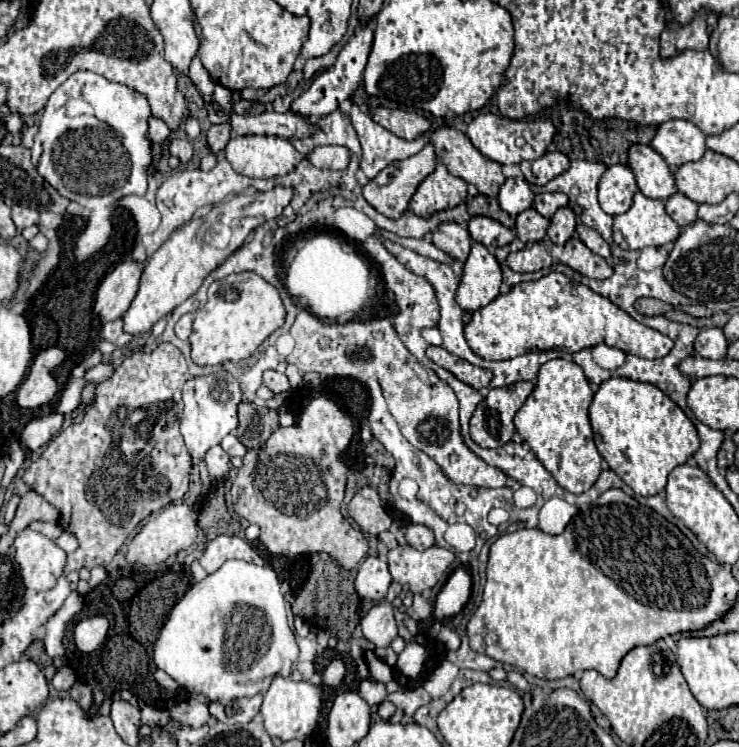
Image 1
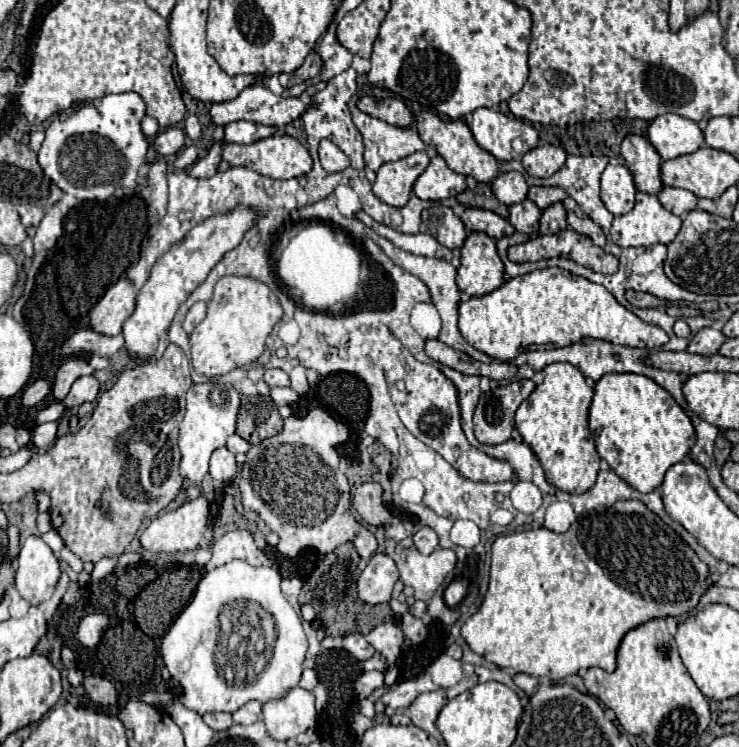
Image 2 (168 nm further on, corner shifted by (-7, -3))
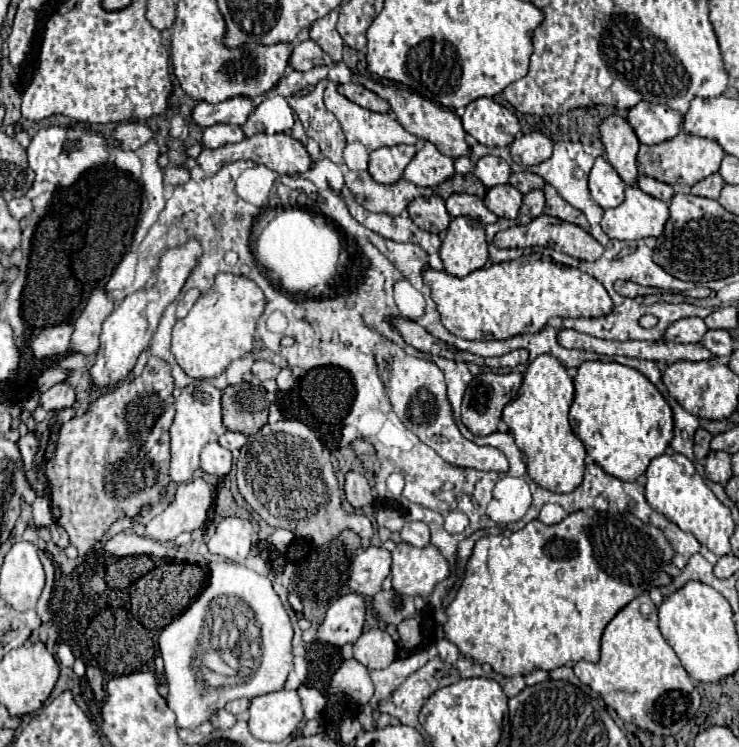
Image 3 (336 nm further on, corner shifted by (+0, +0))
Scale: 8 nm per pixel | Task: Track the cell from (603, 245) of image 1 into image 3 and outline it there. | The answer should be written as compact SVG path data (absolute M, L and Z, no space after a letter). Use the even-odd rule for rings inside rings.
M546 184L546 188L544 188L544 196L546 196L546 214L548 216L554 216L564 222L582 226L584 230L590 230L586 216L582 216L582 212L578 212L574 206L570 206L550 184Z

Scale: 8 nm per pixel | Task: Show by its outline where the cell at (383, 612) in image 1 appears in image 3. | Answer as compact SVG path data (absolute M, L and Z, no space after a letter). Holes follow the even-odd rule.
M372 628L356 640L354 658L368 670L388 668L396 660L396 644L386 630Z

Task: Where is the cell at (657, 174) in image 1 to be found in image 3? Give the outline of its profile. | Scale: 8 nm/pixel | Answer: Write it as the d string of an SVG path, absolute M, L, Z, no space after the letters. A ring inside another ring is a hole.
M620 116L606 118L600 126L600 132L608 162L616 168L616 172L628 186L634 186L638 180L636 154L640 148L636 132Z

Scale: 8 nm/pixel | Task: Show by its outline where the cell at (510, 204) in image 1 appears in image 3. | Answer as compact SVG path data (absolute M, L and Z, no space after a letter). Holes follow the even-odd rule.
M484 156L474 166L474 176L480 178L486 188L506 184L510 180L510 174L512 174L510 166L502 158L496 158L496 156Z

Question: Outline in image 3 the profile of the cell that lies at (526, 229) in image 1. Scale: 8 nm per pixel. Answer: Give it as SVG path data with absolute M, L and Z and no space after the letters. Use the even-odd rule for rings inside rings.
M504 184L504 186L498 186L498 188L492 188L488 190L486 198L484 198L484 204L498 216L498 218L508 218L508 220L516 220L518 218L518 212L520 212L520 206L522 206L522 194L510 186L510 184Z

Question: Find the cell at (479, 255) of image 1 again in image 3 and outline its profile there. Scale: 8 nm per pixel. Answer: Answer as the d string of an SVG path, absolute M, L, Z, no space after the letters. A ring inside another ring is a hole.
M452 218L442 240L440 258L444 270L458 278L484 268L488 262L484 226L472 218Z

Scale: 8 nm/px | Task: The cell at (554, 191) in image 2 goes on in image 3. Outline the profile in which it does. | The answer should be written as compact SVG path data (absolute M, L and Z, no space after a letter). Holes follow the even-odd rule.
M518 172L518 174L512 174L510 176L510 184L520 190L522 194L528 194L532 190L544 190L544 180L532 172Z

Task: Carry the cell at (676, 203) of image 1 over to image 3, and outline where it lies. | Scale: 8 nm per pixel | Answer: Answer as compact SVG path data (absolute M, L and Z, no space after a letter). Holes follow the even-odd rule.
M640 176L638 182L636 182L636 186L640 190L644 190L646 194L650 194L650 196L654 196L658 200L664 200L664 202L670 202L672 196L676 194L674 192L674 186L670 186L666 182L660 182L656 178L648 178L648 176Z

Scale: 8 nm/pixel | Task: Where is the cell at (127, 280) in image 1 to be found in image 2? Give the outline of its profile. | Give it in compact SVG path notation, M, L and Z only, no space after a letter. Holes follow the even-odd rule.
M121 277L89 311L91 329L101 335L119 335L123 321L135 309L135 287L127 277Z

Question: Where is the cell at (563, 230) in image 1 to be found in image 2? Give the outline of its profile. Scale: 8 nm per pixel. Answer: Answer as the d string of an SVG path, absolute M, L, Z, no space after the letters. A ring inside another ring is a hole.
M553 203L553 207L547 207L541 213L539 219L539 233L541 235L553 235L557 231L567 229L567 213L561 203Z

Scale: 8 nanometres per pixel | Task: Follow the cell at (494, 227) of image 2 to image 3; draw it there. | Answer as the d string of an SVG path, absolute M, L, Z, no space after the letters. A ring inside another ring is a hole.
M452 194L446 200L446 208L452 218L468 216L468 218L478 220L482 226L494 224L498 220L498 216L494 216L478 196L470 196L470 194Z

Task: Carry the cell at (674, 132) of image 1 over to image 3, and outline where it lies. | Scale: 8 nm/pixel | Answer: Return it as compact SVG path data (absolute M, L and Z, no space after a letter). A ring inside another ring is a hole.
M640 102L628 112L628 122L642 144L654 146L672 140L682 132L684 116L664 104Z

